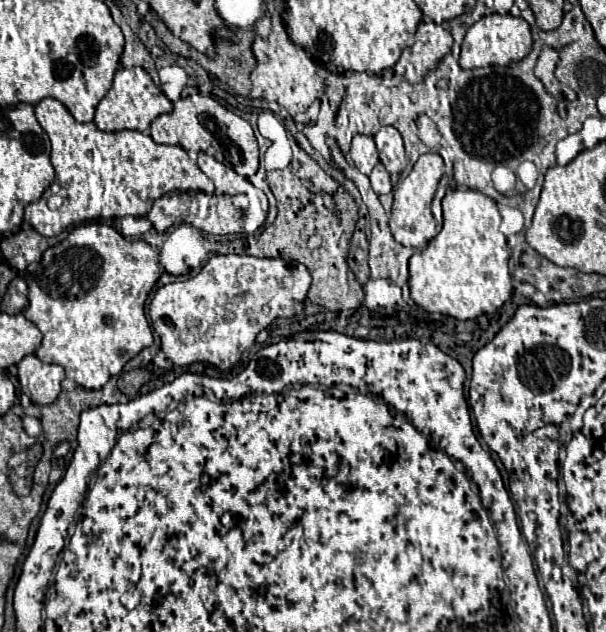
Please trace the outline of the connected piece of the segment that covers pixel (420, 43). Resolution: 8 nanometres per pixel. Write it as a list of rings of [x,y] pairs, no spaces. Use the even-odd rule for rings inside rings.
[[[422,21],[416,31],[414,47],[403,50],[394,72],[404,76],[409,83],[419,83],[450,51],[452,43],[450,31],[446,31],[442,25],[434,21]]]

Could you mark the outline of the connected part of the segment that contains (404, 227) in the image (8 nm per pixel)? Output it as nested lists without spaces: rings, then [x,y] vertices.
[[[426,153],[420,155],[416,161],[412,173],[400,183],[400,187],[394,191],[394,207],[390,213],[390,229],[398,243],[404,247],[424,249],[432,237],[440,233],[443,226],[443,214],[441,203],[434,205],[438,183],[444,175],[444,161],[438,153]]]

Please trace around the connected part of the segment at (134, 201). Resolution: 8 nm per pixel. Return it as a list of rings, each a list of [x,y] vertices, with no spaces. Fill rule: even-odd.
[[[46,97],[36,105],[36,119],[52,141],[50,159],[56,169],[56,179],[42,193],[38,201],[26,207],[26,221],[44,237],[60,235],[70,225],[87,222],[109,223],[124,215],[144,217],[150,211],[152,203],[170,191],[214,191],[214,183],[210,183],[210,179],[202,175],[196,161],[180,145],[158,145],[152,141],[152,137],[140,131],[128,131],[128,129],[104,133],[94,123],[78,123],[70,115],[70,111],[52,97]]]

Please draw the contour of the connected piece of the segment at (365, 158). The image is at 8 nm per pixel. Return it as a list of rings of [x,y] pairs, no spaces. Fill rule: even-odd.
[[[354,135],[352,147],[350,147],[350,155],[352,155],[354,165],[364,175],[370,175],[374,165],[380,161],[378,149],[376,149],[374,139],[370,135]]]

